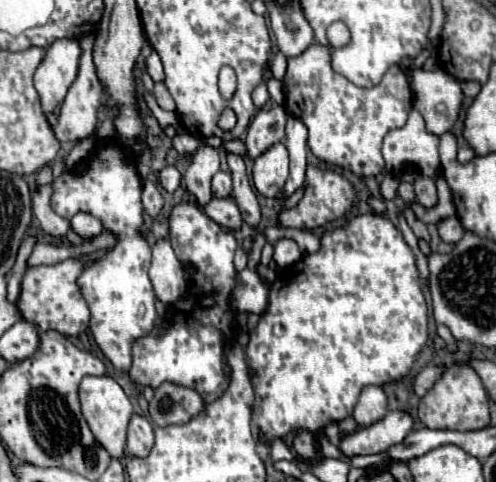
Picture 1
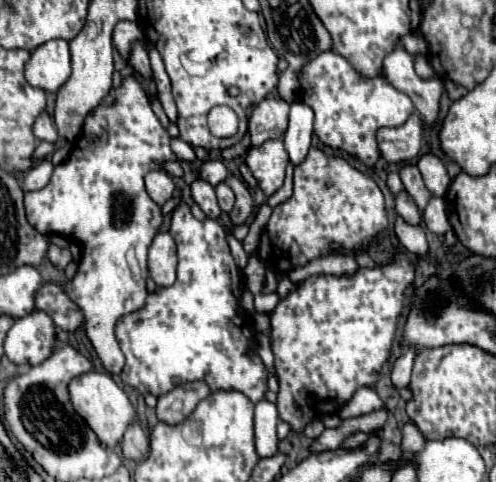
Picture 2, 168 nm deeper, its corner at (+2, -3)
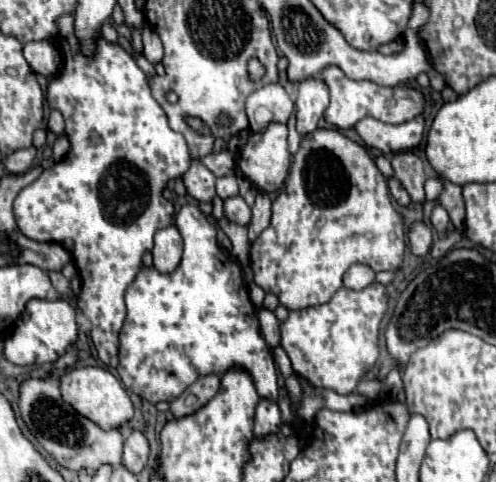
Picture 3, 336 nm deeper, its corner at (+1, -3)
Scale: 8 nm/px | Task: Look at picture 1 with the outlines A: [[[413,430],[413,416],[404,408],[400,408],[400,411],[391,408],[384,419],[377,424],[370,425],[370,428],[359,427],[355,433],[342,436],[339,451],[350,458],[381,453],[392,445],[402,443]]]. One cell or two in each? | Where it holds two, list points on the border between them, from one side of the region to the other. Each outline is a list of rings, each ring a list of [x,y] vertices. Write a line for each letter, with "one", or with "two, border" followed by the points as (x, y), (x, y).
A: one

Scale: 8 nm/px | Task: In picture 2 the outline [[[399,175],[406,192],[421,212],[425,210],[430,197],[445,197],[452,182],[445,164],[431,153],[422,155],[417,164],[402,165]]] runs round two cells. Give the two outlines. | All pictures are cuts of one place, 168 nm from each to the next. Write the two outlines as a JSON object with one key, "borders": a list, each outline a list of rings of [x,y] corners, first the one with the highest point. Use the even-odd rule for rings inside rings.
{"borders":[[[[428,153],[421,156],[417,166],[432,197],[445,197],[446,191],[452,182],[445,164],[438,157]]],[[[405,163],[405,165],[401,166],[399,175],[406,192],[414,199],[416,207],[423,212],[430,201],[432,194],[424,184],[424,179],[421,176],[417,164]]]]}

